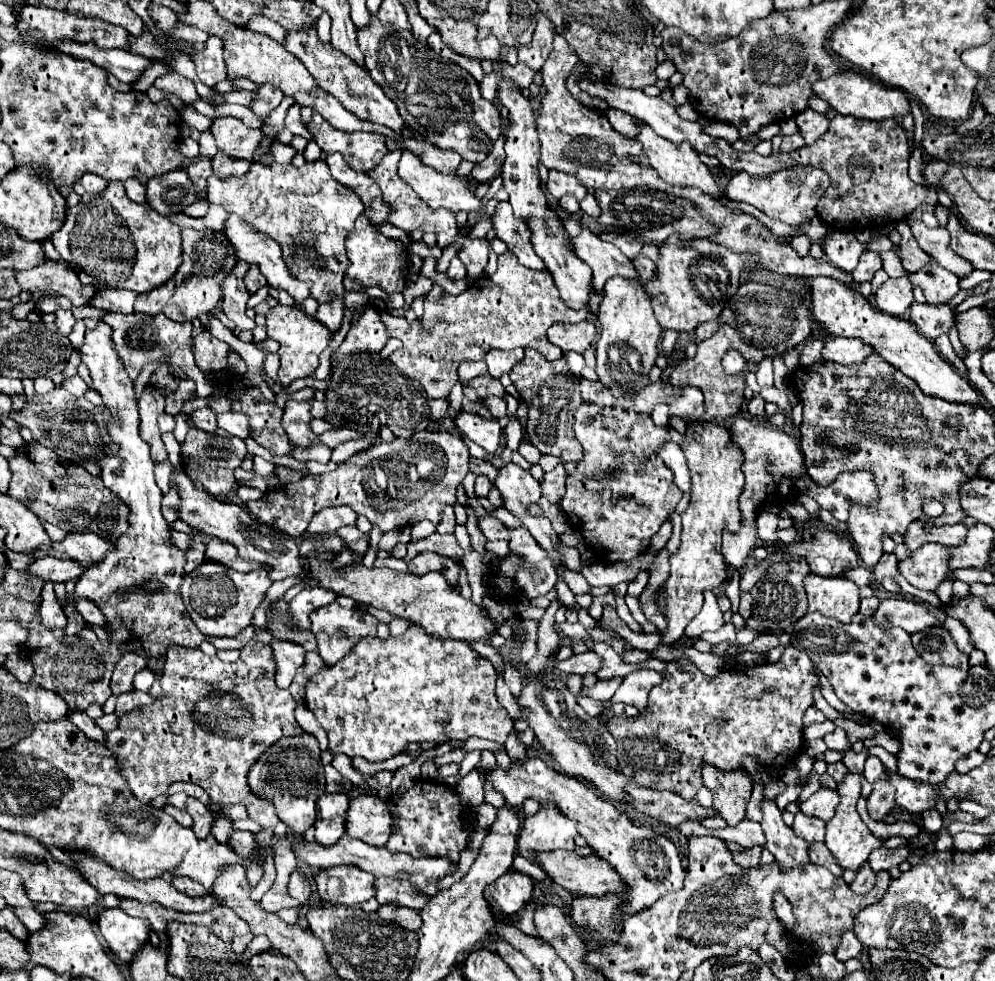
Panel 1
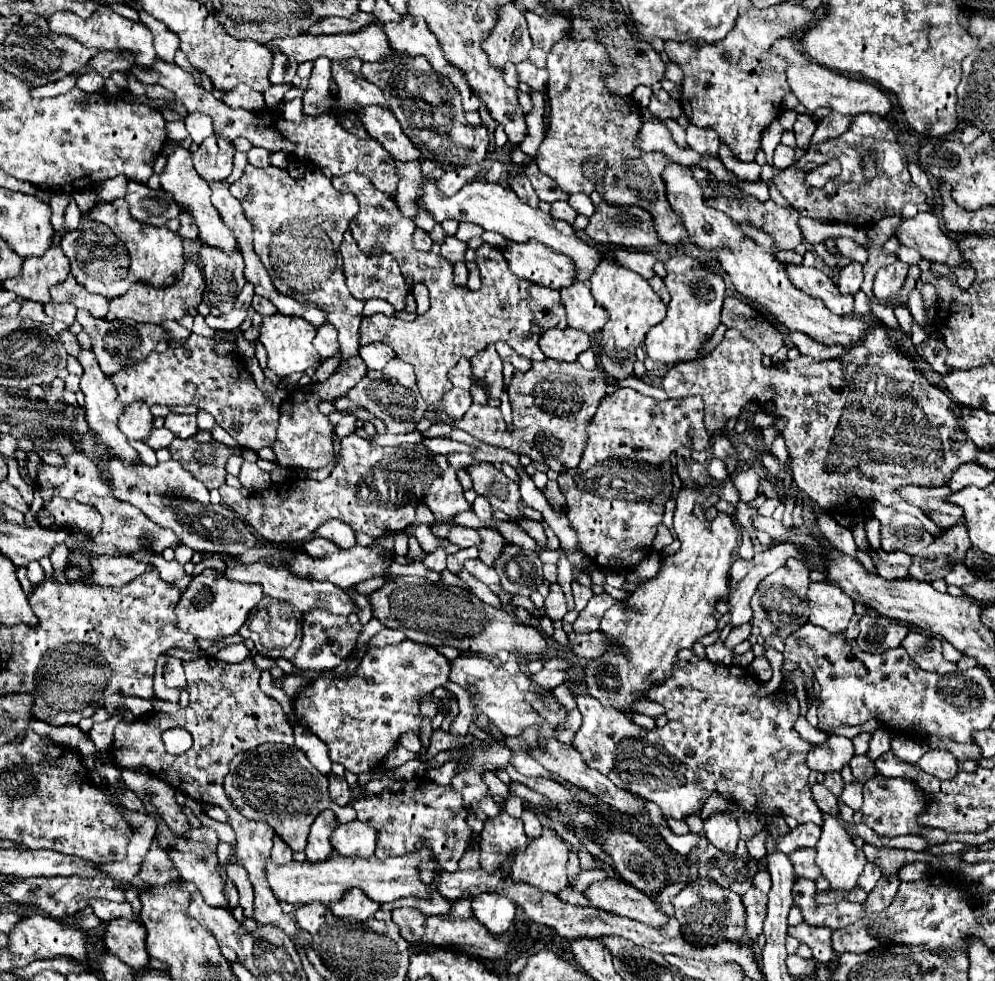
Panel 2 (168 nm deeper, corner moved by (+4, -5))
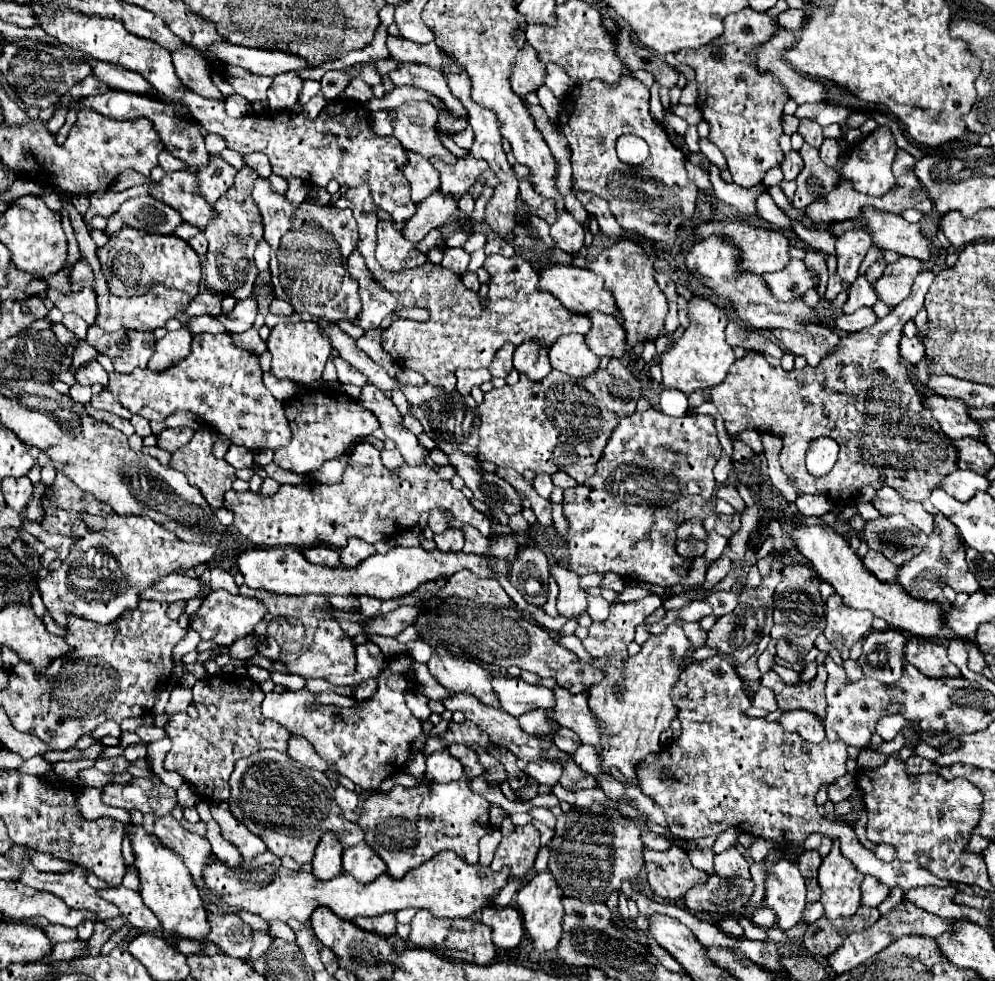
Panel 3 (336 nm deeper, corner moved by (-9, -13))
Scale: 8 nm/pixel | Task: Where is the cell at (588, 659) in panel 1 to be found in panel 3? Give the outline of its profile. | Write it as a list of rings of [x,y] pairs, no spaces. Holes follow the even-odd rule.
[[[494,676],[492,690],[496,690],[496,696],[500,698],[500,708],[512,716],[520,716],[536,708],[554,706],[552,688],[528,684],[528,682],[522,682],[520,678]]]

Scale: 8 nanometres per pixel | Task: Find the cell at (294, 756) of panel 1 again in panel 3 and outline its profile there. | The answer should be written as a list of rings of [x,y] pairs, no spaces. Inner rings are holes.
[[[262,750],[236,762],[230,776],[228,804],[232,816],[252,834],[260,836],[272,854],[278,858],[290,856],[298,864],[308,864],[312,860],[316,844],[324,832],[334,832],[344,848],[364,840],[364,832],[358,824],[348,824],[340,818],[334,788],[326,774],[310,770],[288,754],[276,750]]]

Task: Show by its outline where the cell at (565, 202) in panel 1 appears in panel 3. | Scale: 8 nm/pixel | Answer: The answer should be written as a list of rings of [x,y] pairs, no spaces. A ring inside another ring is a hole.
[[[568,212],[558,216],[550,228],[550,234],[556,238],[556,248],[566,254],[576,254],[584,244],[584,228]]]

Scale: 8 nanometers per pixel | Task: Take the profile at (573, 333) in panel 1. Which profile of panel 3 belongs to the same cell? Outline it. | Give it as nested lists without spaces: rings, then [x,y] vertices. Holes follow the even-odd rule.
[[[580,334],[560,336],[550,346],[548,356],[554,370],[560,370],[574,378],[584,378],[594,374],[600,364],[600,358],[592,354],[592,350],[584,342],[584,336]]]

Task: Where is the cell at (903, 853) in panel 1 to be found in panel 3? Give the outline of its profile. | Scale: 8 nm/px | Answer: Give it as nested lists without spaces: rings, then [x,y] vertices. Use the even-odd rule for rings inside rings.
[[[866,876],[862,882],[862,904],[864,906],[878,906],[882,900],[886,900],[890,890],[876,878]]]

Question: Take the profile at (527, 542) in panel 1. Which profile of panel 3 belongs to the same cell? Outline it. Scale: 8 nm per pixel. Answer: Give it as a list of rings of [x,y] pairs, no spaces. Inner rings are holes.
[[[462,526],[460,530],[462,530],[462,534],[464,534],[464,548],[462,548],[464,554],[470,554],[470,552],[474,552],[474,554],[484,554],[484,552],[486,552],[488,538],[480,536],[472,526]]]

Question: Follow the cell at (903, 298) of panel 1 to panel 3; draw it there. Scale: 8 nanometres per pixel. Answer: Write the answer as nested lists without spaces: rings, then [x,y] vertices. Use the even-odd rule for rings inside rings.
[[[902,256],[894,264],[888,264],[884,268],[884,274],[874,282],[876,296],[888,306],[896,306],[910,294],[912,282],[920,270],[922,270],[922,262],[906,256]]]

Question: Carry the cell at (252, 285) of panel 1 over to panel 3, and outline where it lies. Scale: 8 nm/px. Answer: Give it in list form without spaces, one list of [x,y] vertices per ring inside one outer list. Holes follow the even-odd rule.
[[[250,296],[250,298],[238,300],[236,306],[228,314],[220,312],[216,316],[216,320],[220,320],[224,324],[226,332],[240,334],[240,332],[246,332],[248,328],[252,328],[256,314],[258,314],[258,302],[254,296]]]

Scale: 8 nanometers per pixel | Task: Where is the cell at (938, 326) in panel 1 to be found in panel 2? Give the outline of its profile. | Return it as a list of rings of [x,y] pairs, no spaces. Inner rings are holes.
[[[897,306],[897,310],[895,310],[895,318],[897,318],[897,322],[899,322],[901,330],[903,330],[905,334],[909,334],[909,336],[911,336],[911,326],[913,326],[913,316],[911,316],[909,308],[907,308],[907,306]]]

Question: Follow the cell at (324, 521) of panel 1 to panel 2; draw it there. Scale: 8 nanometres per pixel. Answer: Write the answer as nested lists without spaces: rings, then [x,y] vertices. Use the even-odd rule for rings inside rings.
[[[331,518],[331,520],[323,522],[323,526],[319,526],[319,530],[315,534],[323,536],[323,538],[329,538],[339,548],[355,546],[355,532],[351,530],[351,526],[347,526],[345,522],[339,522],[337,518]]]

